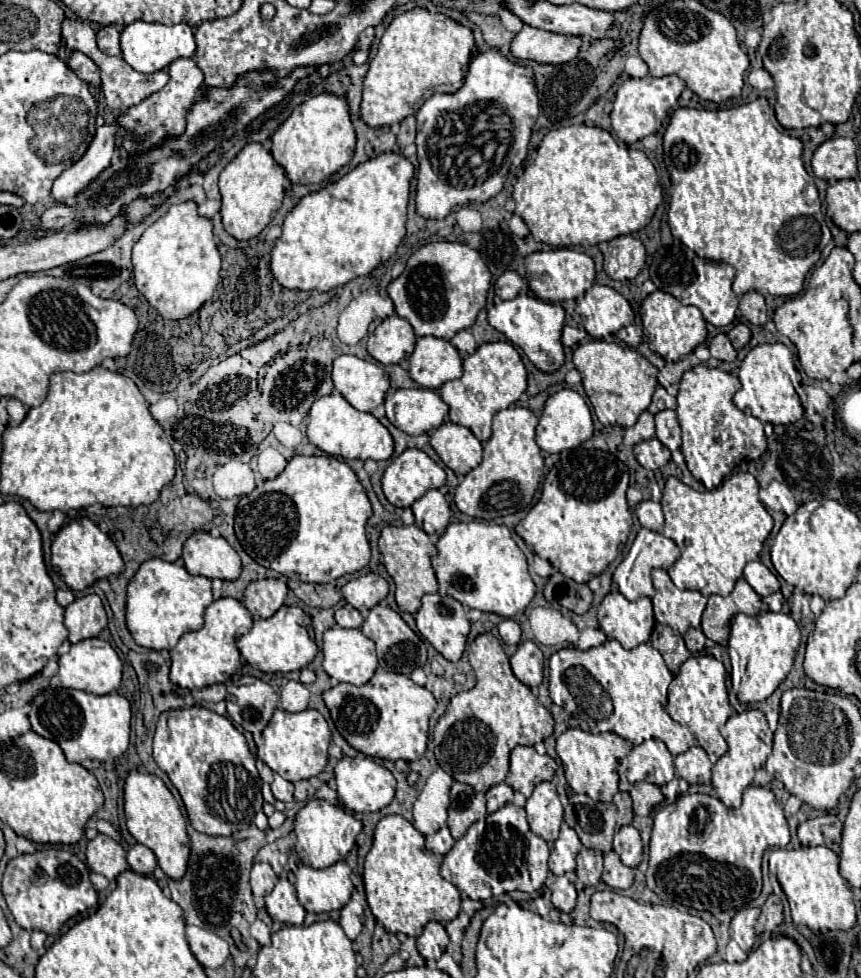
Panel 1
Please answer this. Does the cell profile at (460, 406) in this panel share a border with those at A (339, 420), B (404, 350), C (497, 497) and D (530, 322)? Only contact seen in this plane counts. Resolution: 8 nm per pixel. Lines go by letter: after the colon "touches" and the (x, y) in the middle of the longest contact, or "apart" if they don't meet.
A: apart
B: apart
C: touches (492, 421)
D: touches (512, 344)

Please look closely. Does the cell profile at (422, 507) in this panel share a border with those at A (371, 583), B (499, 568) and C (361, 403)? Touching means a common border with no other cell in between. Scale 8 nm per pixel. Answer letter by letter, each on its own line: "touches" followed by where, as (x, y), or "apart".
A: apart
B: touches (442, 533)
C: apart

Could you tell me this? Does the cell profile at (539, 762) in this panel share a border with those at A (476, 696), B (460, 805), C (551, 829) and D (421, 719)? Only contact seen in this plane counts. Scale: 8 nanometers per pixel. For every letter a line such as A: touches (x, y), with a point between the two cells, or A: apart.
A: touches (509, 757)
B: apart
C: touches (537, 784)
D: apart

